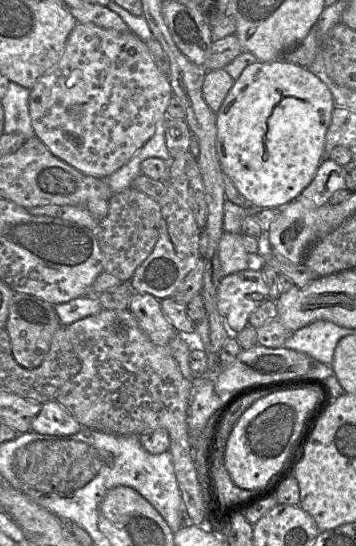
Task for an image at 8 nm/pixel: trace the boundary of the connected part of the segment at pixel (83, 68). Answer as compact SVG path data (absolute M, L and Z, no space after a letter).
M77 23L58 63L31 88L29 114L35 135L53 155L86 175L105 178L152 137L156 123L166 117L172 96L168 78L155 65L146 43L133 32Z

